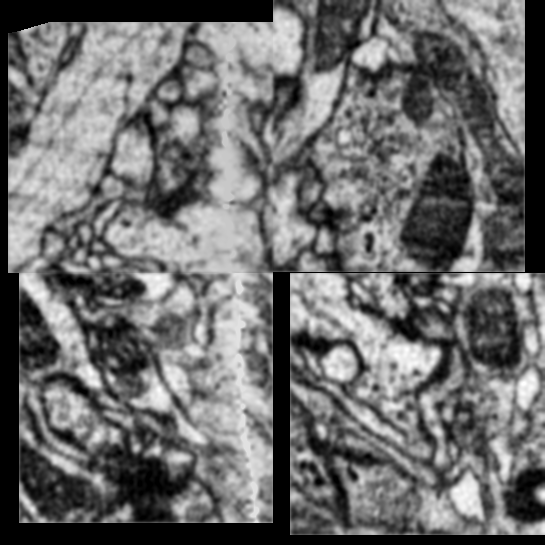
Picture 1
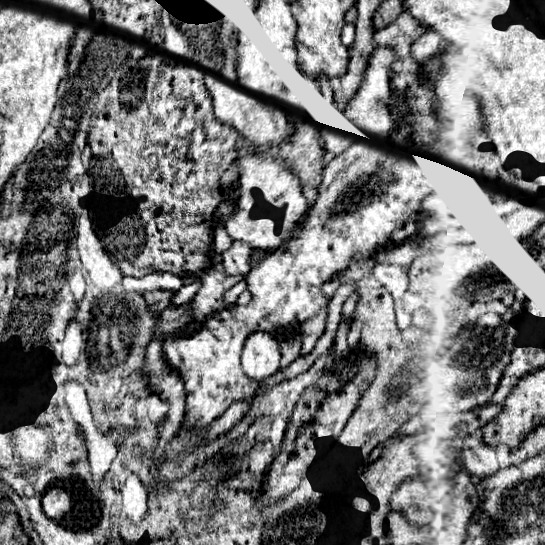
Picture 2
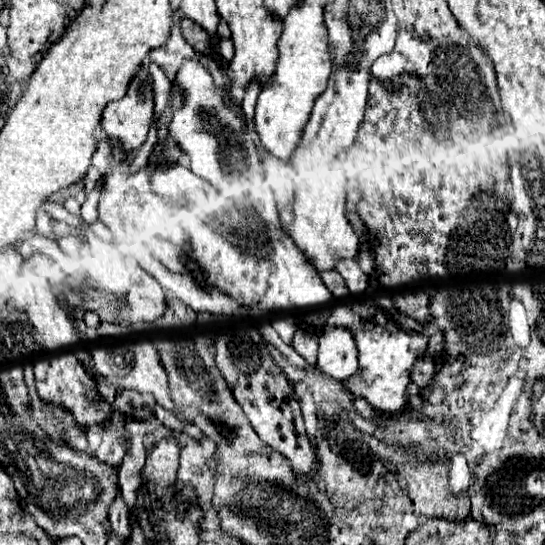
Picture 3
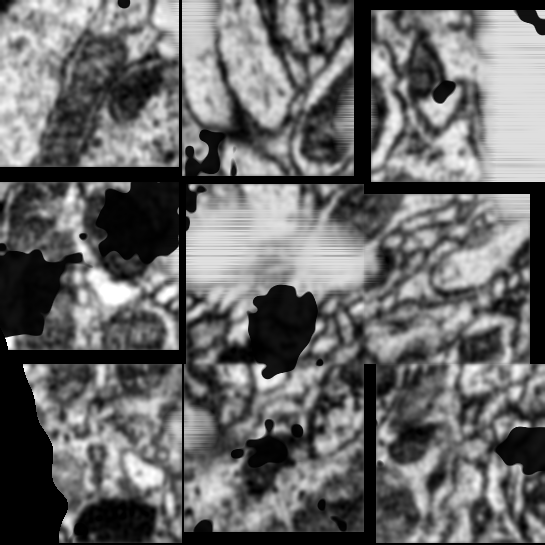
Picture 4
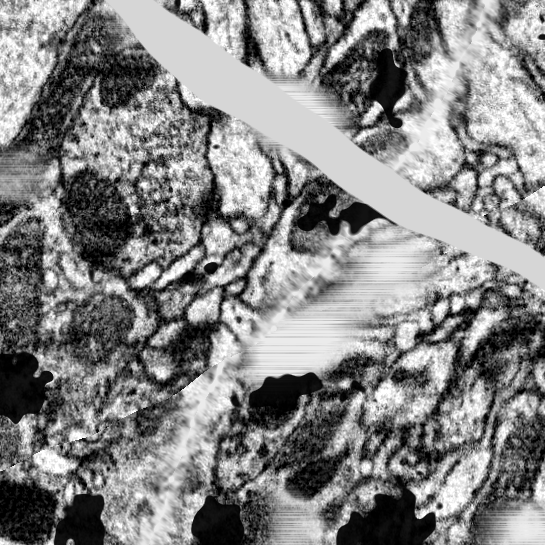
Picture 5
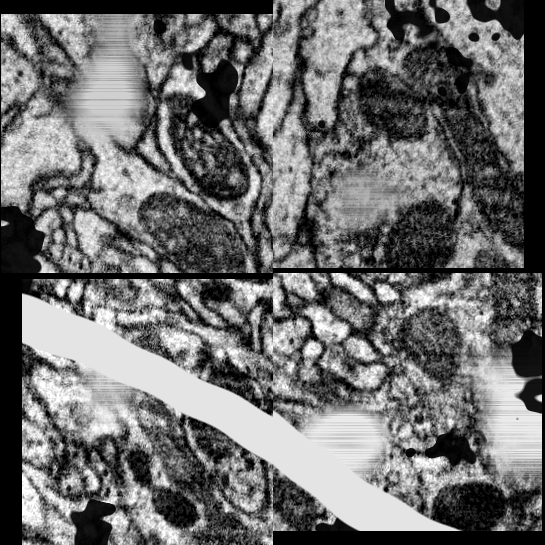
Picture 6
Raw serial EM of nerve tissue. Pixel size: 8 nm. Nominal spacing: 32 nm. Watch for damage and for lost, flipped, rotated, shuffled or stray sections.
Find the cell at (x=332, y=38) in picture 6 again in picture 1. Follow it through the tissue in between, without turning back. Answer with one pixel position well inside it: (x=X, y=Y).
(x=343, y=1)

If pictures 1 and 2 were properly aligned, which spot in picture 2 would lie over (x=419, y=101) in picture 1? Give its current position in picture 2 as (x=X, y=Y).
(x=130, y=94)

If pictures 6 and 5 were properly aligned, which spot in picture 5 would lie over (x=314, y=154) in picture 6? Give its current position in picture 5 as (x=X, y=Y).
(x=201, y=126)

